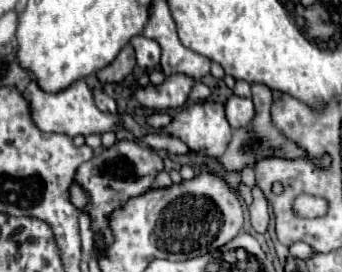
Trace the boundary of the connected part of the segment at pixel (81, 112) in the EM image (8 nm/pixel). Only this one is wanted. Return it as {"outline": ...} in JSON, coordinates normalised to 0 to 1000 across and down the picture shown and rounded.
{"outline":[[[102,294],[85,301],[85,316],[73,324],[73,360],[91,375],[91,412],[96,412],[96,441],[102,456],[126,478],[126,485],[184,485],[196,500],[260,500],[260,493],[307,493],[307,485],[342,485],[354,471],[354,426],[348,419],[319,419],[319,412],[295,412],[284,404],[266,331],[260,316],[231,294],[219,309],[208,309],[202,324],[167,338],[167,346],[143,346],[126,338]]]}

